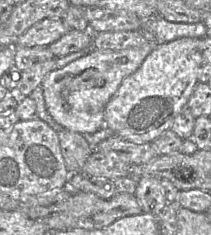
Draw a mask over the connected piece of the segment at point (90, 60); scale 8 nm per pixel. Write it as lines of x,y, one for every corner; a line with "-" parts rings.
149,37
138,47
120,51
91,49
66,66
51,71
41,84
47,111
63,128
81,134
104,126
104,109
122,81
133,74
158,43

